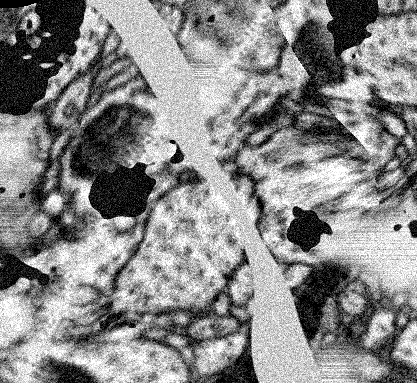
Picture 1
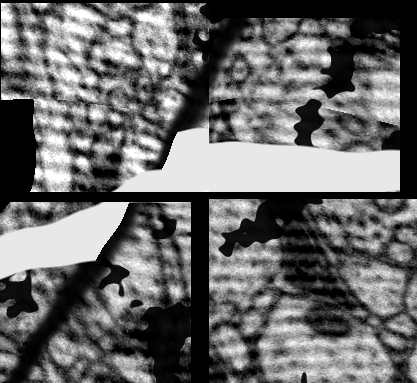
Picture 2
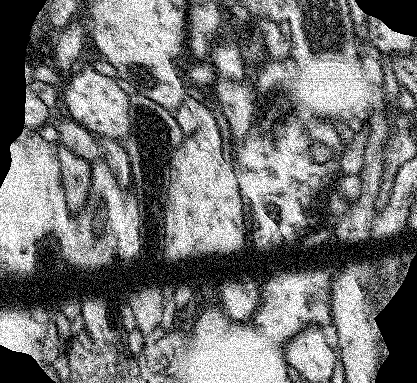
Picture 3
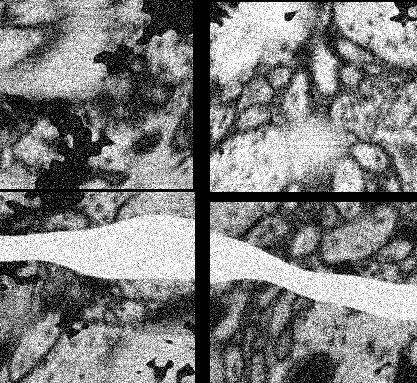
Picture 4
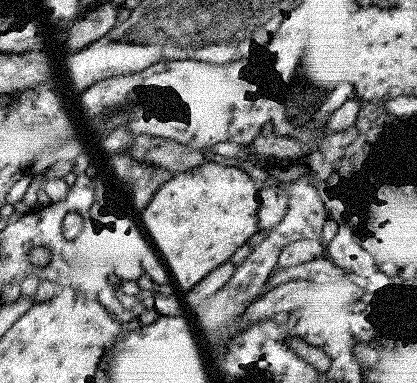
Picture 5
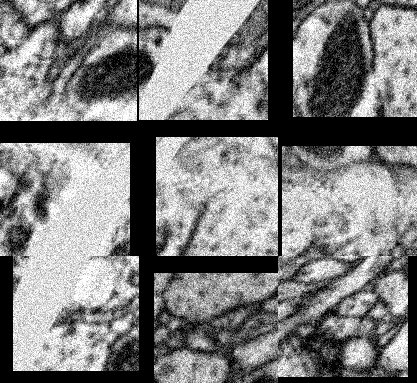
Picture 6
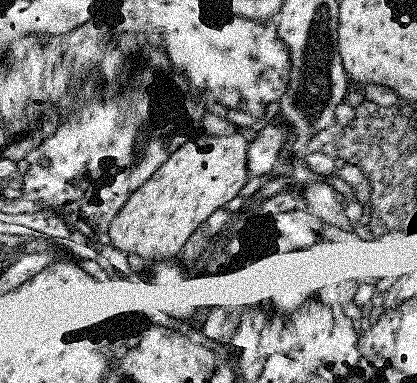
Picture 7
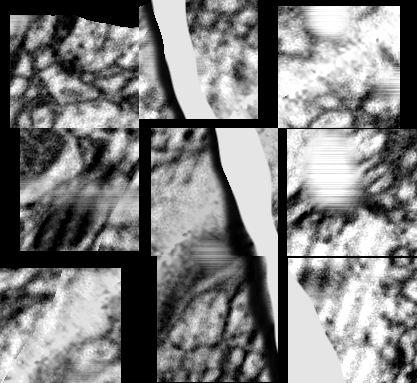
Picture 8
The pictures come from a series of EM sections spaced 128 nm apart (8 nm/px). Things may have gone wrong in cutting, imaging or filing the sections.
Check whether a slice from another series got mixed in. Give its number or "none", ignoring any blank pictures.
none

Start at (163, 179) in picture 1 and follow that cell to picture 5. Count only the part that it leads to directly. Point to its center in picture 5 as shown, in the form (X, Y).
(164, 154)

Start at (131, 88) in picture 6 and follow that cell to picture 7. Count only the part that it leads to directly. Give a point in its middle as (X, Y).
(248, 64)

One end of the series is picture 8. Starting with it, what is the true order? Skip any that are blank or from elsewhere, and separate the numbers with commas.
8, 2, 3, 4, 7, 5, 6, 1

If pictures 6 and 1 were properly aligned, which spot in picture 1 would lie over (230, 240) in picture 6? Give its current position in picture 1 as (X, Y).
(182, 234)

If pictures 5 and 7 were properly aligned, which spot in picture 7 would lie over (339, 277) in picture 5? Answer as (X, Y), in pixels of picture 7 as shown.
(315, 238)

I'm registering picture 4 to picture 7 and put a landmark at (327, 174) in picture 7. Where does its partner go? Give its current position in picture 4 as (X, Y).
(352, 163)

